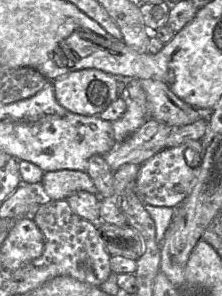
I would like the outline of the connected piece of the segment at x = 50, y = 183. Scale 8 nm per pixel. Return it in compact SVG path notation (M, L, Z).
M64 169L44 172L40 185L46 199L51 200L64 200L77 191L97 194L92 179L83 171Z

